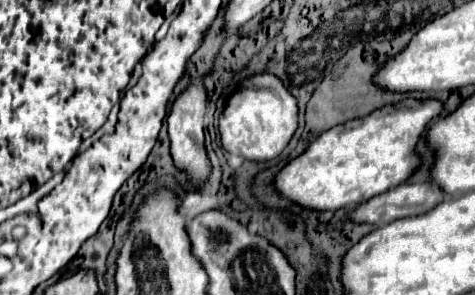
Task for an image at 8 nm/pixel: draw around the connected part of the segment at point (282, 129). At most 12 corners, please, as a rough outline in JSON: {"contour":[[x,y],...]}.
{"contour":[[272,73],[240,83],[218,119],[228,153],[276,159],[298,105]]}

